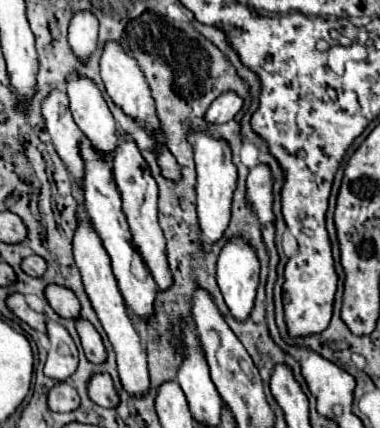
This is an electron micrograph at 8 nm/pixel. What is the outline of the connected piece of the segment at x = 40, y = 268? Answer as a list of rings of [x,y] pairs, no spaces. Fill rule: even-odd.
[[[31,254],[31,256],[27,256],[27,258],[21,260],[21,268],[23,268],[23,272],[29,274],[29,276],[43,276],[47,264],[45,264],[45,260],[43,260],[41,256]]]

